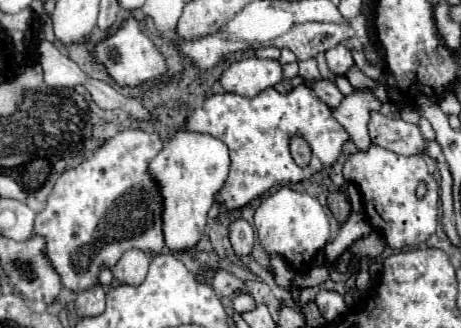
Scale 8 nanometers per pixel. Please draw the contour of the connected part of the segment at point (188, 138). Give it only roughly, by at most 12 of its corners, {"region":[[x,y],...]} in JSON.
{"region":[[179,130],[149,174],[171,252],[199,244],[227,180],[221,140]]}

